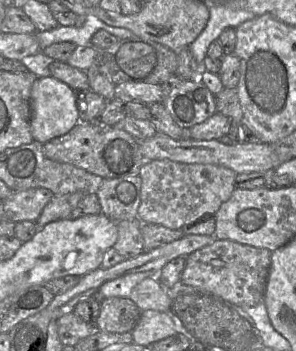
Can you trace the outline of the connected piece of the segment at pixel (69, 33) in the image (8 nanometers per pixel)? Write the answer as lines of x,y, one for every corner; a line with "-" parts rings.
83,17
78,25
58,25
48,31
36,31
35,34
42,50
53,43
64,41
72,42
77,46
90,45
94,33
101,29
119,39
126,39
135,35
126,28
110,26
96,17

